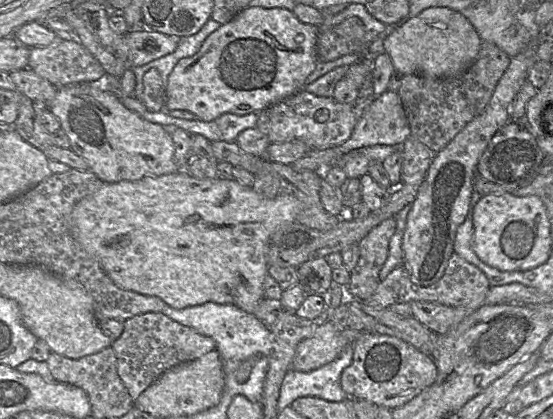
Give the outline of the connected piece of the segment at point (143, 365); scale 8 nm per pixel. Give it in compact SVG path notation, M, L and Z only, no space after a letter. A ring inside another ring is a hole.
M148 312L128 319L120 337L112 342L111 347L117 359L118 375L135 402L166 370L215 350L216 343L211 337L182 325L161 312Z

